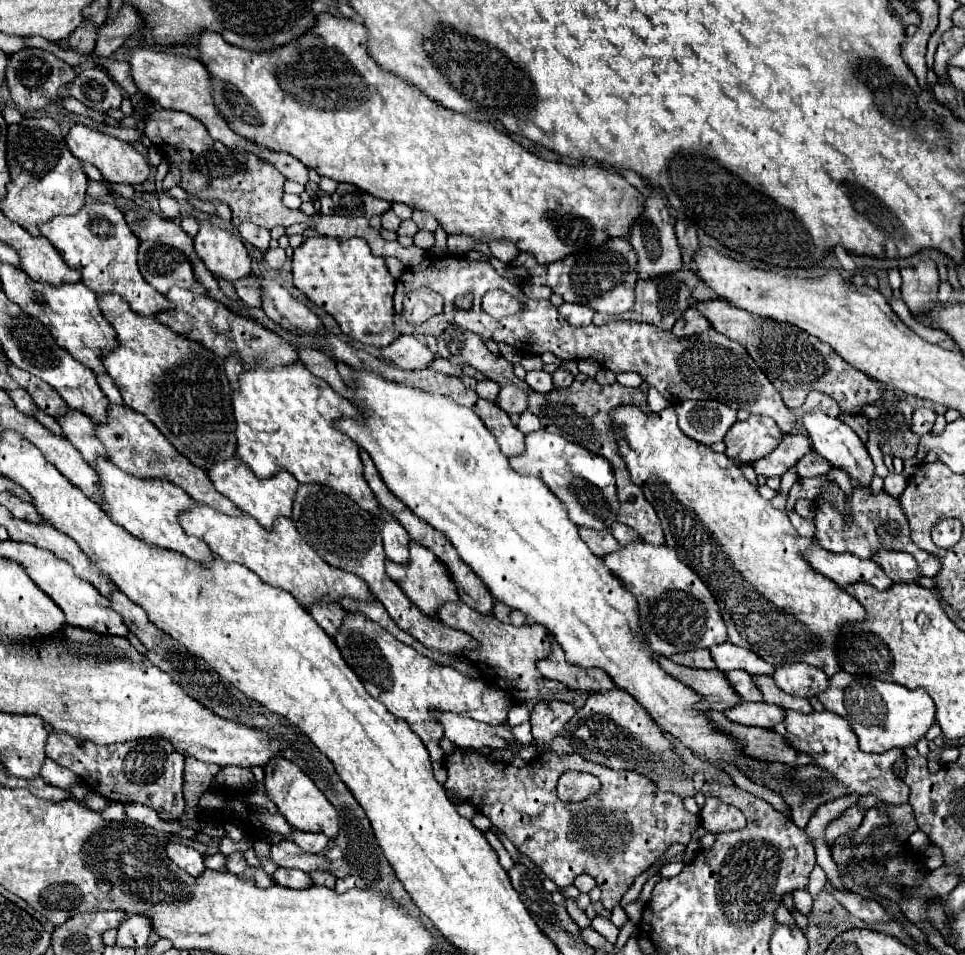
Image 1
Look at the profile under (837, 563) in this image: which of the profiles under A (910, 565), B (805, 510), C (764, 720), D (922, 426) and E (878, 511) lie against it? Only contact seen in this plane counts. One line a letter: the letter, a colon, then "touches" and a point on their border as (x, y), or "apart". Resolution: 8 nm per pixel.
A: touches (883, 570)
B: apart
C: apart
D: apart
E: touches (841, 552)

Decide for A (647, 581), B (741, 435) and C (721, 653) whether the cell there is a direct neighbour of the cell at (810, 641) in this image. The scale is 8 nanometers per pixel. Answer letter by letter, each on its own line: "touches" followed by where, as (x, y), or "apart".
A: touches (704, 583)
B: touches (731, 459)
C: touches (752, 651)

